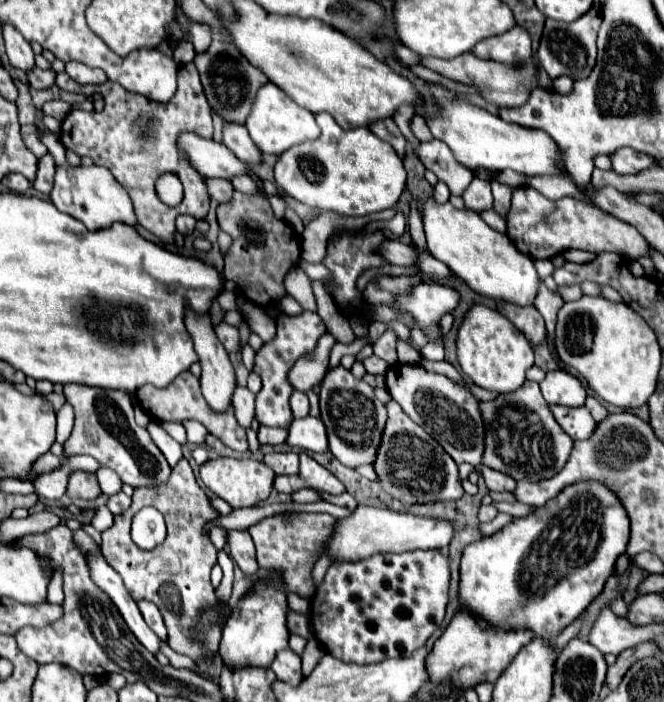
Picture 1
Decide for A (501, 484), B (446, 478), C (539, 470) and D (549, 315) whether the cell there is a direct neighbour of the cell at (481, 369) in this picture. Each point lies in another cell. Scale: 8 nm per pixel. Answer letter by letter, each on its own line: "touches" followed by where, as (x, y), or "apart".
A: apart
B: apart
C: touches (512, 390)
D: apart

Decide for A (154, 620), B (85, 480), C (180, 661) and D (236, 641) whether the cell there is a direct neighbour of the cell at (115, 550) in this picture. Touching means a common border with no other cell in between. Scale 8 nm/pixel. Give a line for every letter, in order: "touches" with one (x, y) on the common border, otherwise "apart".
A: touches (160, 614)
B: apart
C: touches (180, 653)
D: touches (219, 640)

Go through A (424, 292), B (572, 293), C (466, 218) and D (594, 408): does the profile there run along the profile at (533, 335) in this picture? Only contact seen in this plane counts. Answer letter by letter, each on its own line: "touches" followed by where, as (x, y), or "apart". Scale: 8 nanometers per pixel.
A: apart
B: apart
C: touches (515, 304)
D: apart

